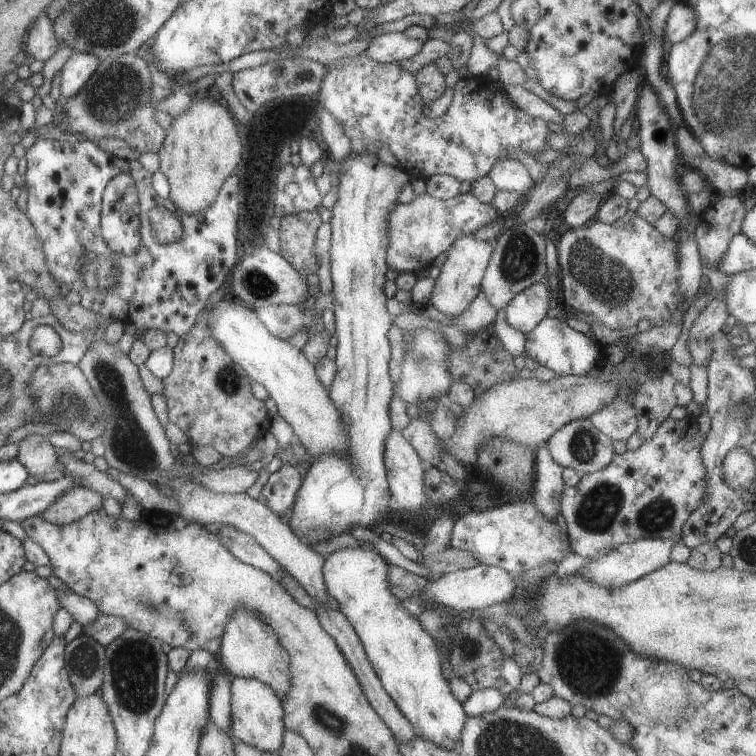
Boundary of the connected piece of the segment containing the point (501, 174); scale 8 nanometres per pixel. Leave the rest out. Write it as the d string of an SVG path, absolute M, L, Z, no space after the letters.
M516 159L497 160L491 166L488 176L496 190L513 191L522 196L534 186L526 168Z

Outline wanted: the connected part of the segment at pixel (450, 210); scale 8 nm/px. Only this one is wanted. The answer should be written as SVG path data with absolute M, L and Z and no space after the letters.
M470 192L457 193L447 200L434 199L425 193L414 196L409 204L397 201L387 214L387 266L398 273L412 274L418 270L431 269L433 260L447 251L455 238L471 234L495 218L495 208L491 204L479 202Z

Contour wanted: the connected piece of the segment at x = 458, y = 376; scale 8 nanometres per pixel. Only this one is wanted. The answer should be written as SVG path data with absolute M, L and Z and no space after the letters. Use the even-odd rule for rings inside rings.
M493 323L475 332L467 330L467 328L463 328L463 331L466 334L465 338L467 340L464 346L456 348L449 343L447 344L449 346L449 354L447 356L449 368L447 370L453 374L453 381L465 382L465 384L468 384L473 389L474 396L477 396L477 394L489 390L493 384L519 379L519 368L513 364L514 357L503 348L503 345L501 348L499 339L497 336L496 338L493 336L495 333Z

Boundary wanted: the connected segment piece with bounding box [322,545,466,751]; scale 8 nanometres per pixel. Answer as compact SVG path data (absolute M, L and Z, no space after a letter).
M364 545L342 548L326 554L322 566L327 596L338 604L357 635L385 692L418 736L427 742L457 751L466 714L441 676L440 658L434 640L416 617L403 610L387 582L387 562Z

